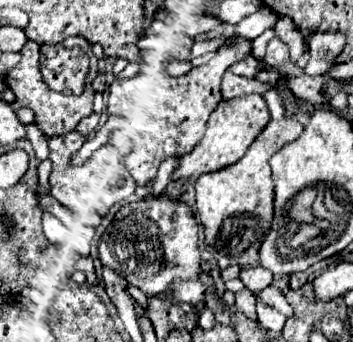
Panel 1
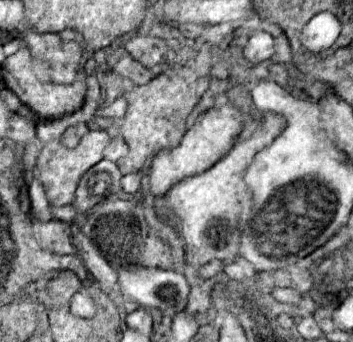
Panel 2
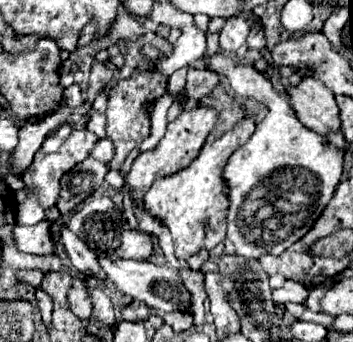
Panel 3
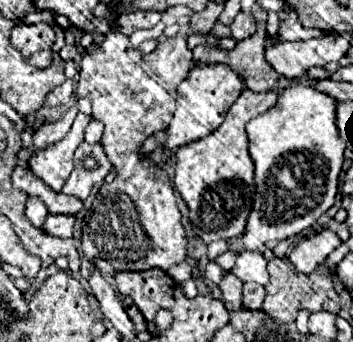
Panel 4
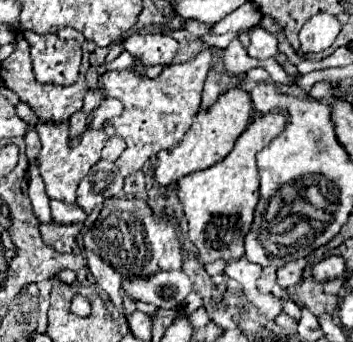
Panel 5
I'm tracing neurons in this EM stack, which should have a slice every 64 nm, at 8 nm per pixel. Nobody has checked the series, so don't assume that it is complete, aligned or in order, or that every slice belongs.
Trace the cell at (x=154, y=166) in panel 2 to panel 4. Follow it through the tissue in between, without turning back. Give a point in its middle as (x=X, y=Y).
(x=205, y=97)

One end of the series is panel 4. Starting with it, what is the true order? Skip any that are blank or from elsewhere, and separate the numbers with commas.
4, 1, 5, 2, 3

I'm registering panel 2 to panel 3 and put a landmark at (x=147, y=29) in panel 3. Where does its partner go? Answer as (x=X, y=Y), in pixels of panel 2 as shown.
(x=172, y=35)

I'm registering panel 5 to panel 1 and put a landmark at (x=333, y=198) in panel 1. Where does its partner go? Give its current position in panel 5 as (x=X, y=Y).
(x=323, y=189)

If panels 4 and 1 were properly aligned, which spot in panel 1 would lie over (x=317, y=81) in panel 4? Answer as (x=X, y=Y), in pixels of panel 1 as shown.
(x=349, y=113)

